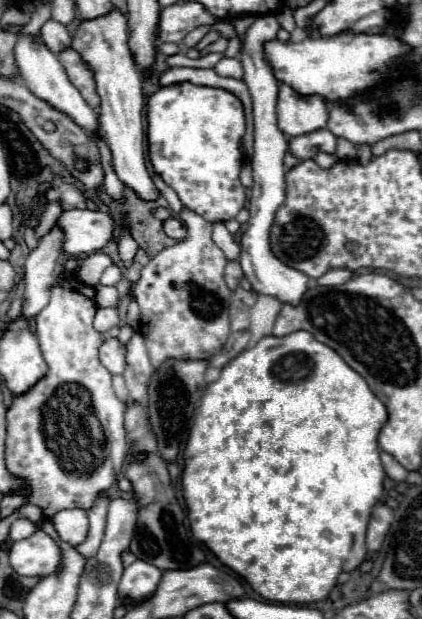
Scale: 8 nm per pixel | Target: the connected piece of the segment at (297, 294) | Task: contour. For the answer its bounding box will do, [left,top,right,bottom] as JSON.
[235,16,309,304]

